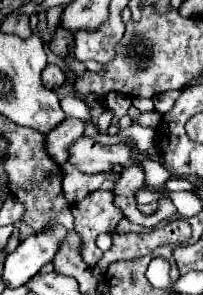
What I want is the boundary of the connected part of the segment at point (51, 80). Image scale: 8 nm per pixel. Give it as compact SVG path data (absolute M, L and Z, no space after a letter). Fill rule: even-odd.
M46 65L46 69L42 71L42 81L44 81L44 87L58 89L66 81L66 71L60 69L58 65Z

